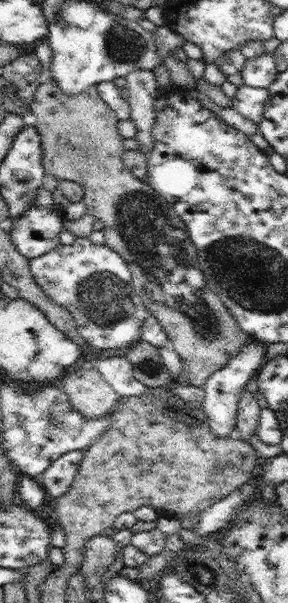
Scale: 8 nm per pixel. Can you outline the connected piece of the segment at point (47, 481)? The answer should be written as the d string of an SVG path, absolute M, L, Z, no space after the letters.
M73 449L61 455L61 458L53 461L49 468L43 472L41 479L42 486L55 499L61 497L71 489L71 483L77 476L81 459L84 457L84 450Z

